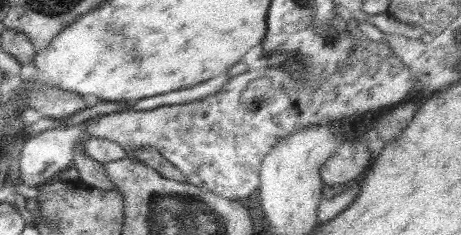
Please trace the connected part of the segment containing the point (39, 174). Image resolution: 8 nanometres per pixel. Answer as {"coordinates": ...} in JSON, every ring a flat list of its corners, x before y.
{"coordinates":[[86,121,77,125,61,126,47,129,27,138,21,146,18,155,19,178,27,187,34,187,54,181,55,176,72,165,72,147,75,142,83,140]]}

